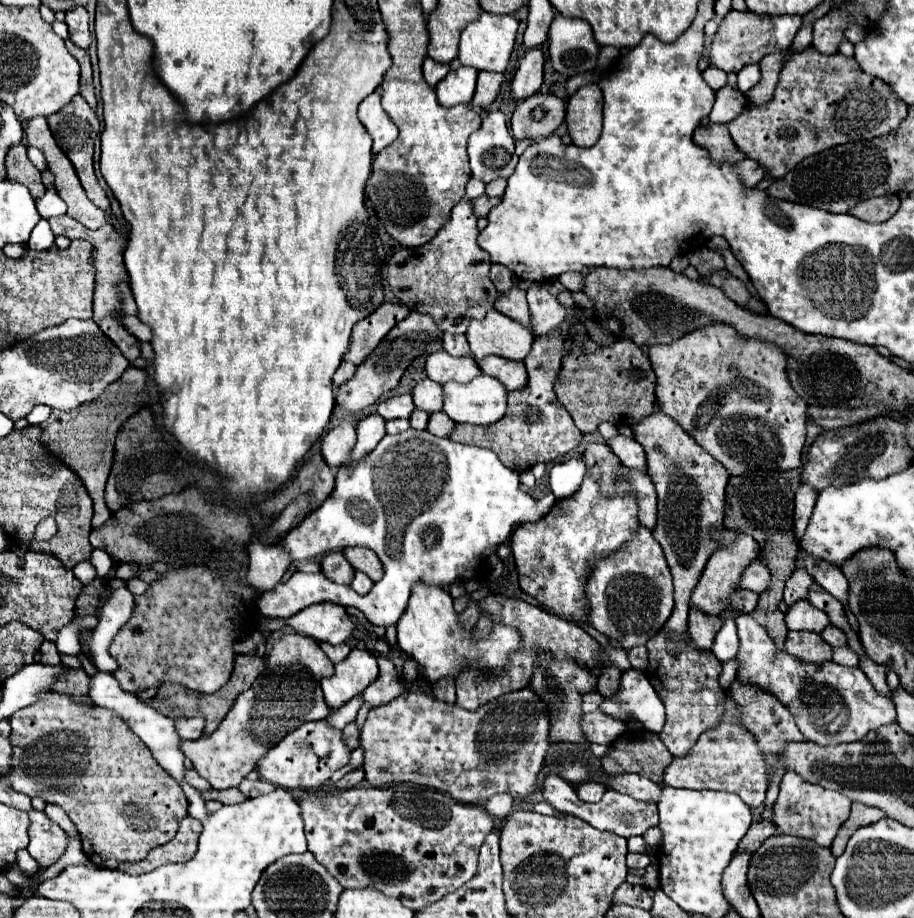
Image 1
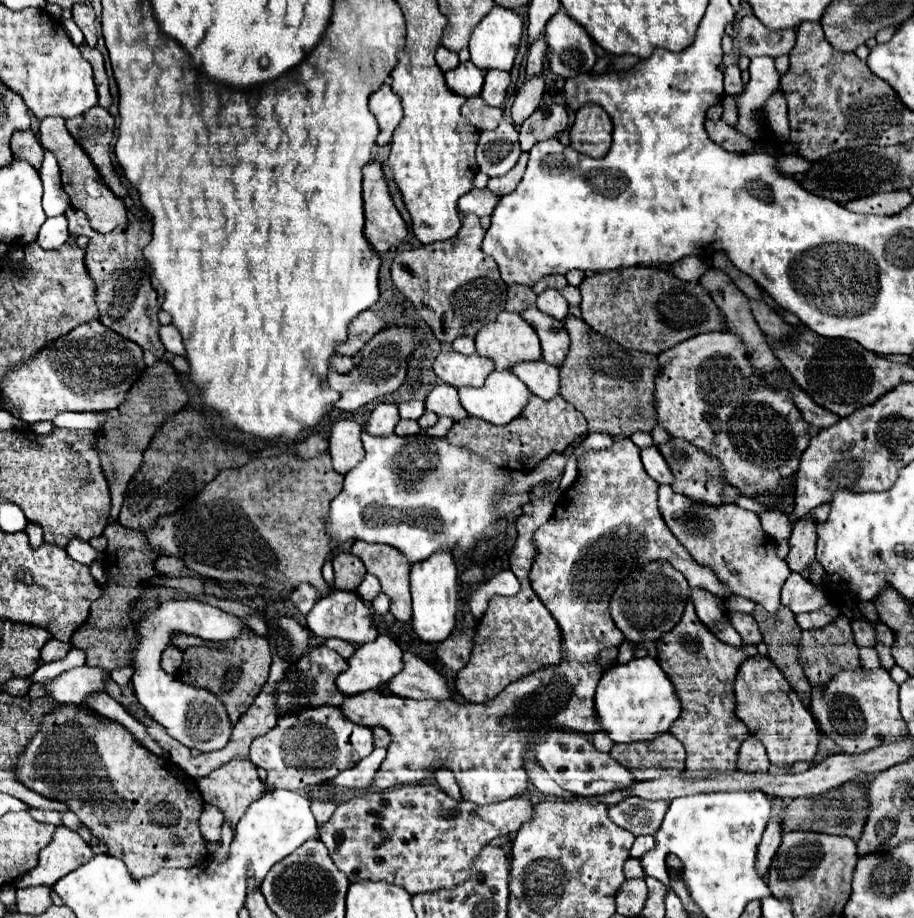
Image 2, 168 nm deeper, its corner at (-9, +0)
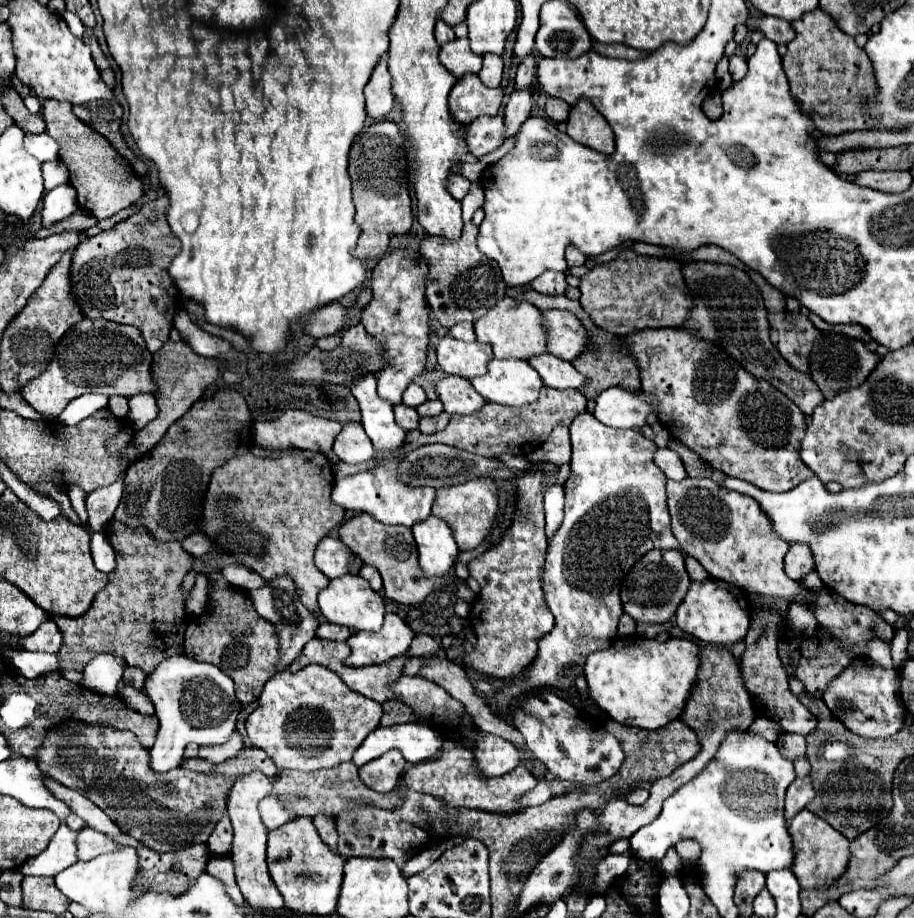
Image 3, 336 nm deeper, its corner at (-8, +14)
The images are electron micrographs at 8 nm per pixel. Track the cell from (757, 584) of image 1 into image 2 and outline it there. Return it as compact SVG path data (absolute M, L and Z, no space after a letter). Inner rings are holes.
M671 486L659 488L659 510L673 536L699 564L711 568L727 590L731 590L735 596L743 596L755 604L761 604L769 614L779 610L779 596L789 576L789 566L777 556L777 540L761 528L759 516L755 512L743 510L735 504L721 504L717 508L701 504L673 492Z

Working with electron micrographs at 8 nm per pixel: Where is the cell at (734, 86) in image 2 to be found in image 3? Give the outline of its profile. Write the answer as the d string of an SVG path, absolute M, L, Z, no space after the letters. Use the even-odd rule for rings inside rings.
M734 54L732 58L730 58L730 74L732 74L732 80L734 82L738 82L738 80L742 80L744 78L744 74L746 74L746 60L742 58L742 56L738 56L738 54Z

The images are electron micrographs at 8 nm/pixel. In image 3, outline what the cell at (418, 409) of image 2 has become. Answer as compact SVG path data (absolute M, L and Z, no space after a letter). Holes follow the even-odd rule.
M410 384L410 386L406 388L406 392L404 392L404 398L402 398L402 402L404 402L406 406L412 406L412 408L420 406L424 400L426 400L426 394L424 394L424 390L422 390L418 384Z

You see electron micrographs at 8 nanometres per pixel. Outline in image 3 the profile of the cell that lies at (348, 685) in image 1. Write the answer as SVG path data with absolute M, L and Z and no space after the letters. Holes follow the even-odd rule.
M386 614L380 632L356 632L346 640L352 648L352 654L346 658L346 666L362 668L384 664L406 654L412 638L414 632L396 614Z

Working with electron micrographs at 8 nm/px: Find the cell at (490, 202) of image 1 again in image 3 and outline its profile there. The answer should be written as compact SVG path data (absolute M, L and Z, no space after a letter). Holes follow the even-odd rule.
M452 174L452 176L448 178L448 192L450 192L456 200L462 200L462 198L470 192L470 188L472 188L472 182L466 180L466 178L460 176L460 174Z

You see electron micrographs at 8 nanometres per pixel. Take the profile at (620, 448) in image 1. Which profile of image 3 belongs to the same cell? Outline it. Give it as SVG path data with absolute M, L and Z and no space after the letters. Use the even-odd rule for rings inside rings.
M658 448L654 452L654 464L670 478L670 480L684 480L686 470L682 466L680 456L670 448Z

